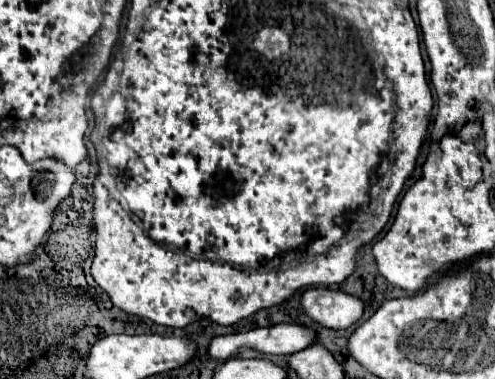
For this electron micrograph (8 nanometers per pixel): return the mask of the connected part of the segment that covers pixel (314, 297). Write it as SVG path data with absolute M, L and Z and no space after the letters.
M321 287L307 289L301 297L301 305L315 323L329 329L349 329L365 311L365 303L359 297Z

